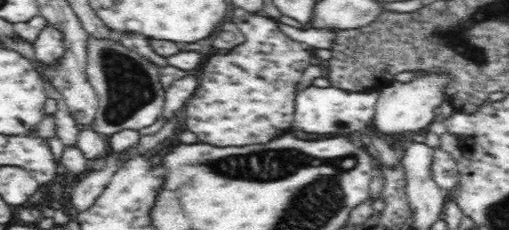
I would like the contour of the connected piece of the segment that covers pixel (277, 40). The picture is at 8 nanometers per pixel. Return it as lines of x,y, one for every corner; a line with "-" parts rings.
237,16
233,22
245,34
245,42
235,46
229,54
211,56
203,66
199,76
197,92
192,94
185,104
185,126
197,134
201,142
213,146
245,146
245,144
265,144
283,130
291,128
293,124
293,104
295,104
295,86
301,82
303,72
311,66
311,54
295,40
285,36
279,26
263,16

